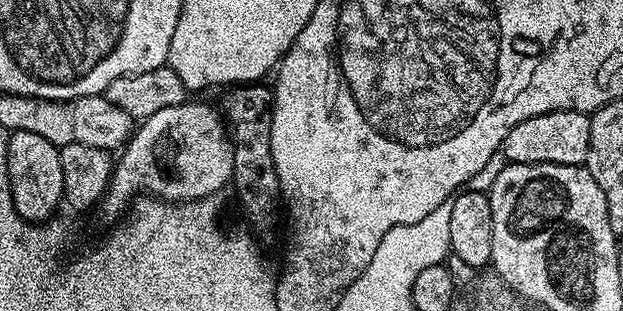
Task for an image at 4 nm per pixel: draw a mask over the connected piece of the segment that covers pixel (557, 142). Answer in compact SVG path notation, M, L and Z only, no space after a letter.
M551 112L526 118L506 134L502 149L505 161L514 164L587 165L590 154L590 116L587 112Z

